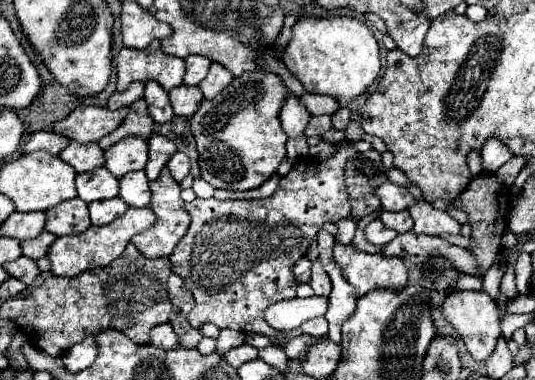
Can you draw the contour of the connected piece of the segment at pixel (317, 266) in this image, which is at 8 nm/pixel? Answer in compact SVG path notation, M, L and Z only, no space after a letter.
M318 259L312 261L312 279L310 279L310 285L312 285L312 289L314 289L314 295L324 295L324 297L330 295L330 289L332 289L330 277L328 277L328 273L322 269L322 263L320 263Z

